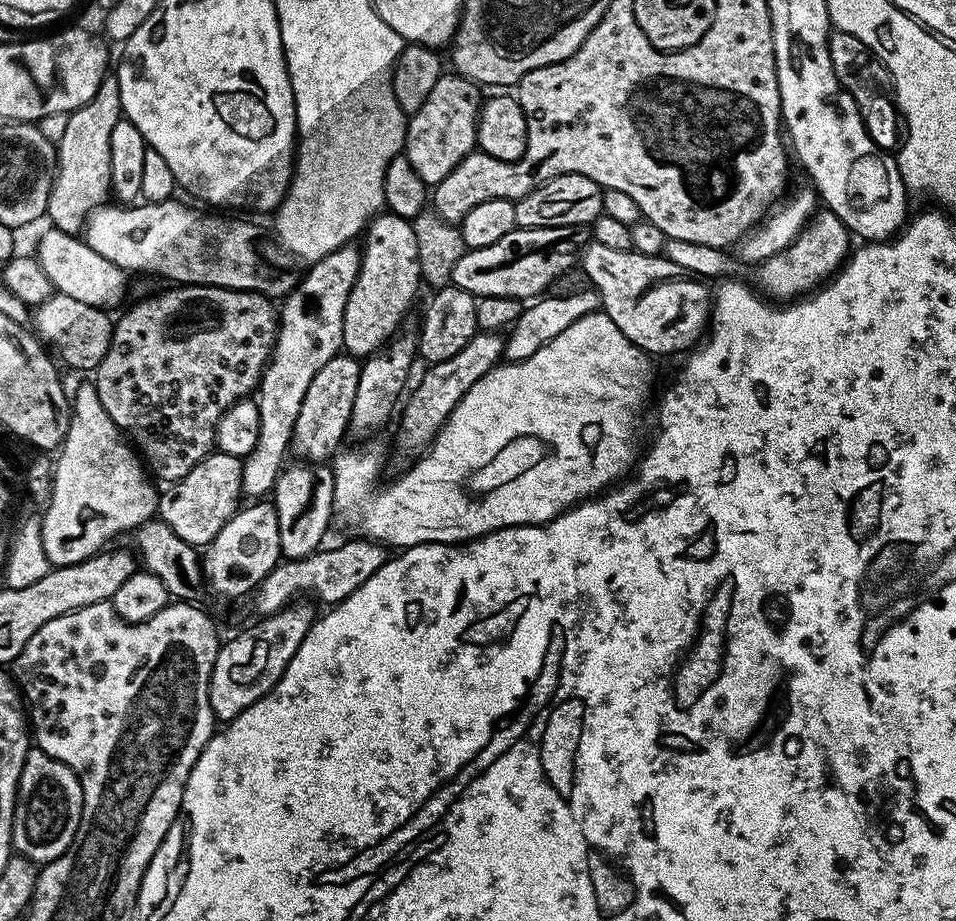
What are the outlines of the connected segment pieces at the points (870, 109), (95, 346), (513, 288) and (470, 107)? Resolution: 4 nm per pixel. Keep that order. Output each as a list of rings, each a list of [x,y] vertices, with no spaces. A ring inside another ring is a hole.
[[[839,30],[829,31],[828,53],[830,66],[834,66],[834,78],[838,78],[840,85],[854,98],[872,141],[885,150],[895,149],[902,140],[902,120],[898,115],[892,82],[883,62],[868,49],[866,42],[854,38],[854,34]]]
[[[53,293],[46,302],[37,305],[32,316],[32,323],[37,337],[47,346],[53,346],[63,362],[76,369],[95,371],[105,357],[106,350],[112,341],[113,321],[108,318],[105,309],[87,306],[84,302],[77,302],[69,295]]]
[[[516,227],[510,234],[506,234],[506,238],[498,238],[498,242],[493,242],[490,246],[467,249],[454,266],[451,283],[477,298],[497,296],[518,298],[528,302],[547,293],[551,289],[548,287],[563,272],[571,270],[572,263],[575,260],[577,263],[578,253],[589,243],[589,240],[589,233],[583,227]]]
[[[441,74],[434,82],[434,90],[416,112],[407,117],[408,129],[404,135],[403,155],[410,158],[410,166],[418,173],[418,178],[429,186],[434,186],[462,162],[476,148],[476,123],[480,117],[482,103],[481,89],[471,80],[459,74]]]

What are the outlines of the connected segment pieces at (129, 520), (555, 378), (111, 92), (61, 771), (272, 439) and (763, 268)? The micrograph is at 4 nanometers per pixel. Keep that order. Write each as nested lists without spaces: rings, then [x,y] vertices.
[[[93,381],[80,383],[76,392],[73,391],[72,399],[70,402],[69,424],[67,428],[67,434],[64,435],[64,443],[61,445],[58,455],[59,458],[56,462],[55,468],[52,468],[52,493],[50,495],[50,502],[45,507],[44,516],[41,517],[42,528],[42,540],[43,549],[46,551],[46,556],[49,565],[53,567],[60,567],[62,565],[76,565],[80,564],[84,560],[88,560],[89,557],[96,555],[107,544],[108,540],[118,535],[120,532],[126,530],[133,531],[143,525],[146,521],[153,519],[160,507],[160,495],[159,489],[155,488],[157,485],[151,480],[147,469],[143,466],[141,459],[138,457],[137,451],[127,442],[126,438],[120,428],[113,422],[108,413],[106,413],[105,407],[102,406],[101,399],[98,398],[97,388]]]
[[[603,310],[586,314],[572,326],[566,326],[558,338],[554,338],[542,350],[530,354],[530,358],[515,362],[504,362],[491,368],[485,376],[478,378],[470,390],[454,406],[448,420],[437,434],[432,447],[411,465],[393,484],[380,489],[380,452],[376,448],[356,448],[353,452],[341,451],[331,465],[334,474],[334,498],[332,499],[332,515],[335,523],[349,528],[349,533],[365,540],[375,540],[378,544],[391,546],[396,550],[413,548],[419,544],[463,544],[470,540],[477,540],[488,532],[496,532],[500,528],[516,528],[520,524],[545,524],[555,516],[561,516],[568,509],[593,499],[605,490],[611,489],[617,482],[623,481],[633,471],[638,460],[636,452],[636,419],[644,408],[644,399],[648,396],[648,383],[652,380],[652,364],[648,353],[638,346],[634,346],[614,326],[614,322]]]
[[[109,74],[90,102],[83,104],[77,112],[67,113],[56,144],[56,177],[52,180],[46,213],[47,219],[52,219],[51,227],[60,232],[79,233],[88,221],[88,215],[109,199],[110,134],[122,119],[123,110],[120,87],[115,75]]]
[[[29,747],[22,774],[18,778],[16,805],[12,819],[12,847],[15,855],[25,856],[38,866],[49,864],[74,842],[82,814],[82,786],[70,766],[50,758],[38,747]]]
[[[349,242],[326,254],[326,258],[317,260],[307,269],[308,273],[299,277],[296,287],[286,296],[278,308],[278,327],[276,330],[276,345],[272,348],[272,356],[268,359],[268,365],[264,367],[264,373],[260,379],[258,395],[255,397],[256,405],[260,411],[260,426],[258,428],[258,442],[250,454],[243,457],[244,469],[242,470],[242,493],[248,498],[264,498],[273,491],[276,479],[279,478],[285,467],[284,455],[289,455],[294,434],[295,422],[298,412],[302,407],[302,400],[310,382],[318,370],[329,360],[339,355],[344,346],[344,315],[346,314],[346,302],[350,298],[350,290],[354,290],[354,282],[360,273],[361,249],[355,243]]]
[[[827,210],[816,211],[793,244],[755,265],[755,287],[765,297],[776,302],[791,302],[811,293],[831,280],[843,268],[845,260],[850,255],[848,240],[850,241],[850,233],[838,218],[838,214]]]

